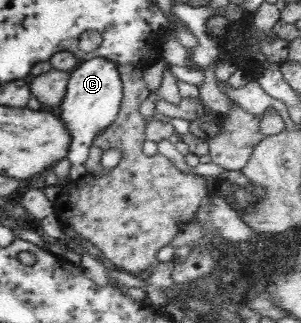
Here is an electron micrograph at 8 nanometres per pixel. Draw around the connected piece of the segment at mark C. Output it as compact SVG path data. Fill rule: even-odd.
M96 58L81 61L79 67L69 73L66 95L57 107L61 109L59 119L62 119L72 136L67 157L71 163L69 177L72 180L86 176L84 163L90 155L90 147L95 137L102 135L118 116L120 101L122 101L122 81L118 67L119 65L108 59Z

